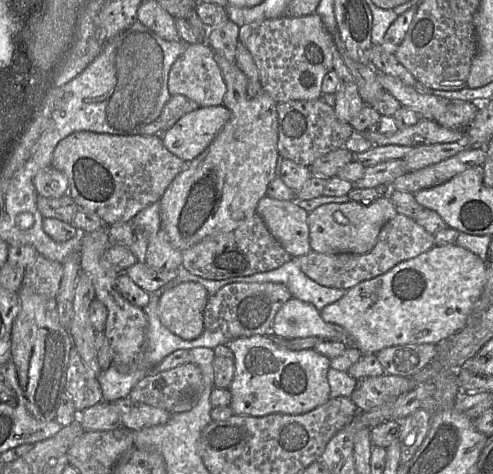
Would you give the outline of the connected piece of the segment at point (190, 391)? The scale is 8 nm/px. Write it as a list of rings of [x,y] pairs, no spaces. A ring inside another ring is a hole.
[[[188,362],[166,371],[149,372],[131,389],[128,397],[177,414],[192,409],[203,390],[200,368]]]

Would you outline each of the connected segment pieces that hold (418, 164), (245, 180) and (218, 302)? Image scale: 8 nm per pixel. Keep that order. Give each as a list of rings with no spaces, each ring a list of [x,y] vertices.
[[[458,142],[421,145],[413,147],[403,160],[410,172],[441,162],[466,149],[470,148]]]
[[[216,53],[215,59],[226,83],[223,106],[230,111],[230,119],[209,147],[186,164],[159,200],[162,229],[180,250],[215,233],[233,230],[251,218],[270,182],[279,176],[284,160],[277,148],[277,102],[264,92],[250,98],[247,77],[236,62]]]
[[[234,283],[209,296],[204,309],[204,328],[221,332],[230,339],[269,335],[275,315],[292,295],[280,283]]]

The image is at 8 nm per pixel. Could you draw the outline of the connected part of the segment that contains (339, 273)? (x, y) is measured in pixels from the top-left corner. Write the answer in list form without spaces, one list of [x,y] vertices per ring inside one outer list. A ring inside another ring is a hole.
[[[397,214],[381,229],[374,248],[366,254],[321,254],[311,251],[300,257],[303,273],[316,283],[335,289],[348,290],[357,284],[382,275],[397,264],[412,259],[436,246],[429,233],[413,218]]]

